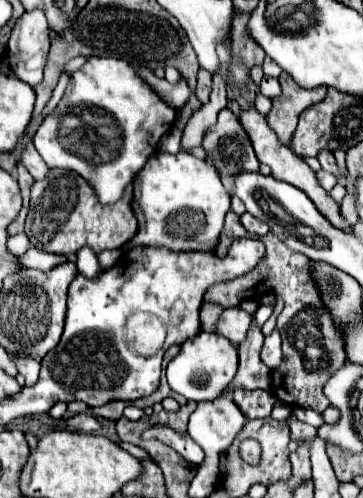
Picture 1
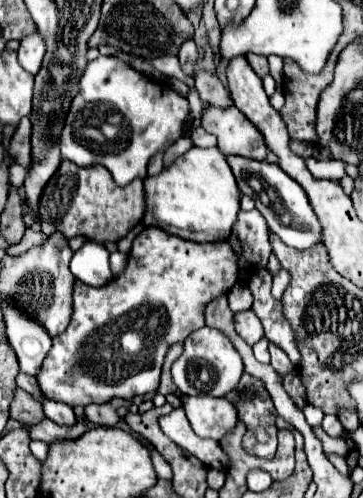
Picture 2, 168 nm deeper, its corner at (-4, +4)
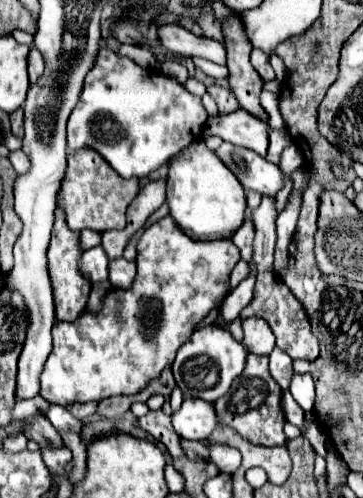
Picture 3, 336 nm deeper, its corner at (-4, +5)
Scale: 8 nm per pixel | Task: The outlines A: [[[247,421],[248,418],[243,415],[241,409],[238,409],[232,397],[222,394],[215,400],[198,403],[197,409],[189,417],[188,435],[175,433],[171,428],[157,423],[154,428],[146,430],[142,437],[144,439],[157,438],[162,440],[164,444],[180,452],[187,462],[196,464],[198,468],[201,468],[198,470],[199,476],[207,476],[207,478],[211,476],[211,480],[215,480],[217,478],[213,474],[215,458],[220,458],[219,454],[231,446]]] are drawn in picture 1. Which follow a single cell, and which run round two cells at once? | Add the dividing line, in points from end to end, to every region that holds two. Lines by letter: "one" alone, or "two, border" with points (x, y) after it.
A: two, border (188, 434), (204, 451), (204, 459), (198, 466)

